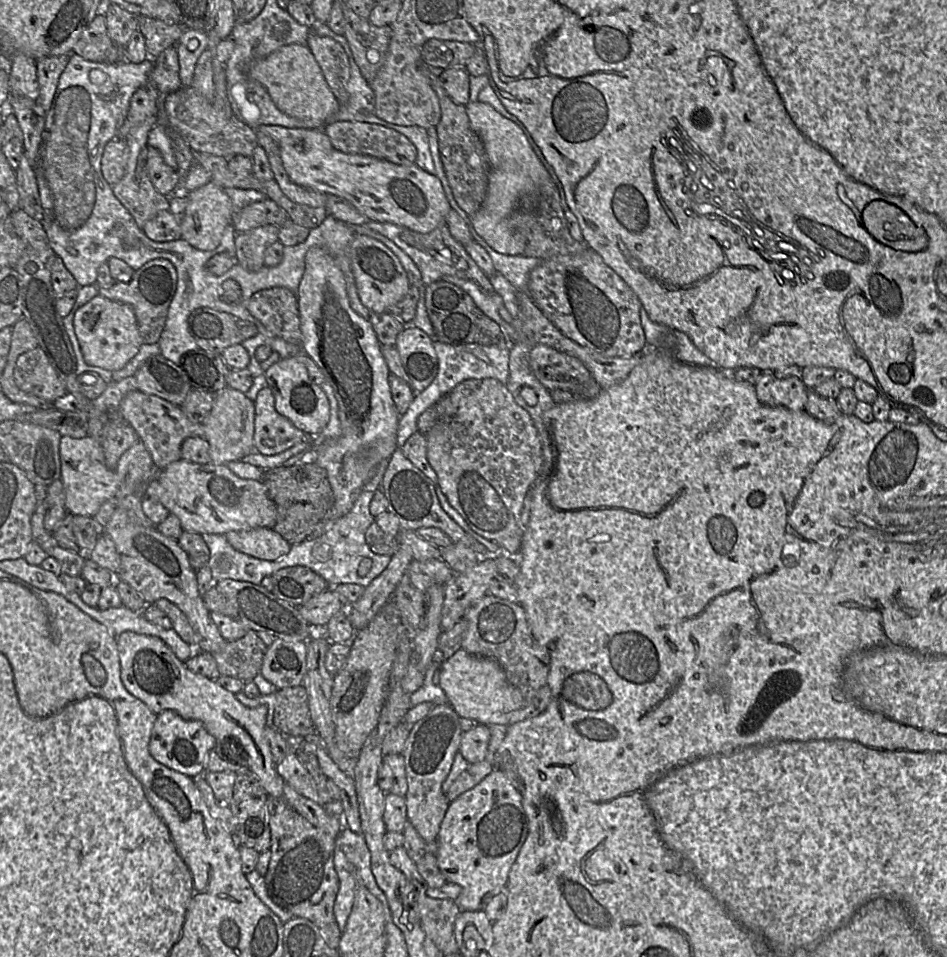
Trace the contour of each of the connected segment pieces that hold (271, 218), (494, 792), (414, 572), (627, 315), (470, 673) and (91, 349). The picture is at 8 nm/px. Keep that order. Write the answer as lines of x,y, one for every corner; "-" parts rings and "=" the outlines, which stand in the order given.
268,198
238,210
233,216
233,225
237,233
244,233
264,225
281,227
288,221
285,210
=
494,769
479,784
449,803
436,840
437,864
448,883
462,888
454,900
461,910
479,911
497,894
505,891
508,875
528,834
522,796
500,769
=
441,558
426,561
412,560
405,576
421,592
434,584
446,585
454,573
=
590,247
580,254
541,260
530,273
528,294
563,335
582,347
608,357
631,357
646,347
640,300
=
462,648
441,662
439,685
447,696
448,704
459,717
471,719
477,724
508,726
508,713
523,705
520,690
509,682
495,659
471,655
=
101,294
76,310
73,325
86,363
111,372
123,369
144,344
132,307
110,300

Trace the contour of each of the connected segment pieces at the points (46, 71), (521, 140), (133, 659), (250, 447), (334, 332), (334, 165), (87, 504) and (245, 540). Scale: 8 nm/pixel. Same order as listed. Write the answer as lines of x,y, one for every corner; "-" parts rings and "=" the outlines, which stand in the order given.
70,55
42,57
35,60
39,96
35,100
46,110
57,90
59,78
68,64
=
474,101
465,107
471,127
480,137
490,162
486,195
477,212
470,216
472,226
477,235
495,251
522,255
526,239
510,226
510,216
524,196
531,193
552,194
553,180
519,125
502,116
489,104
=
123,632
116,637
121,665
121,680
127,691
141,700
156,715
166,710
177,712
185,720
203,723
220,747
238,753
238,761
254,773
270,797
282,798
285,782
276,770
270,743
266,737
268,707
249,708
216,680
189,670
172,650
154,636
=
225,387
215,394
210,413
203,421
204,438
208,441
211,462
227,464
238,461
254,452
255,404
245,393
231,387
=
312,247
307,251
305,270
296,292
296,298
300,315
301,352
317,365
333,388
341,423
340,437
313,445
316,448
315,463
326,471
334,495
331,510
311,534
311,539
315,539
328,530
337,519
346,515
362,492
362,489
347,486
343,477
344,457
355,455
376,440
387,439
390,436
395,436
397,439
400,414
392,399
389,384
390,371
373,326
369,320
356,313
350,306
345,276
334,258
325,249
=
260,125
253,129
268,134
278,142
283,167
292,181
319,193
346,200
371,221
393,223
421,234
446,224
451,207
442,183
437,176
429,174
416,164
397,165
367,155
345,154
332,146
323,129
287,128
280,125
=
62,436
59,446
61,461
61,481
66,496
66,508
72,515
93,517
99,508
114,498
119,489
119,477
115,471
109,470
105,454
100,443
90,436
72,438
=
272,528
230,531
225,535
235,550
266,561
275,561
288,554
292,546

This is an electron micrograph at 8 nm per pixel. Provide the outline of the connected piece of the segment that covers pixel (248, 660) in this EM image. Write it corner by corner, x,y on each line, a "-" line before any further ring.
249,630
244,637
226,642
222,650
212,655
220,676
237,678
246,684
260,674
267,649
257,632

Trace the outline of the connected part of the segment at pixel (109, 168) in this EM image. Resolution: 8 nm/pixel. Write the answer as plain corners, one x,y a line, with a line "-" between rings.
123,138
109,141
101,158
103,177
110,185
119,183
125,176
129,158
129,148

